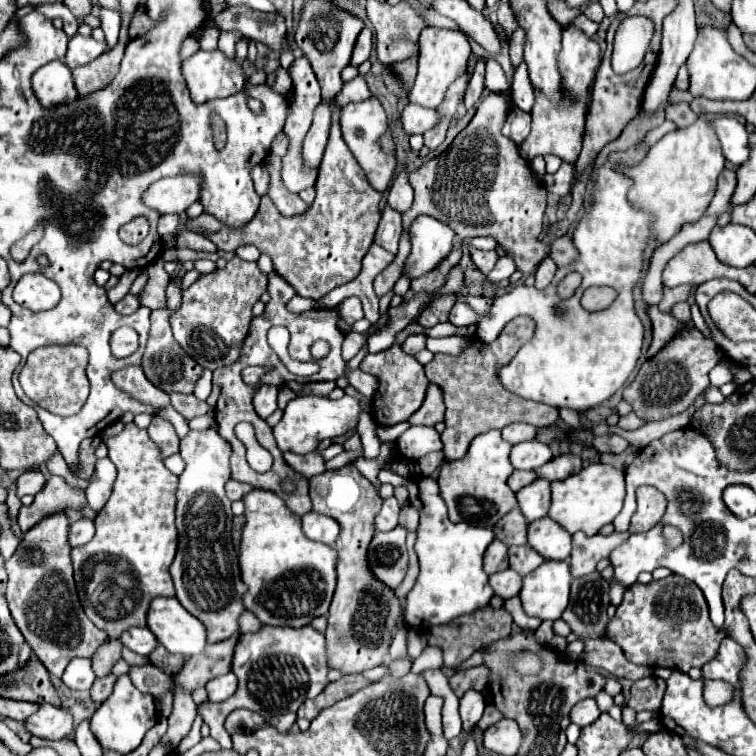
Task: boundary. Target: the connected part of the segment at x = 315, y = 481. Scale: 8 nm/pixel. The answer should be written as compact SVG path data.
M351 463L337 471L311 477L309 497L313 501L313 511L333 517L341 527L339 541L335 541L337 589L327 613L329 623L325 631L329 669L337 669L347 675L383 665L389 659L391 635L403 609L403 603L395 597L395 593L379 583L367 567L367 547L375 535L373 519L379 513L383 499L379 499L373 483L365 479Z

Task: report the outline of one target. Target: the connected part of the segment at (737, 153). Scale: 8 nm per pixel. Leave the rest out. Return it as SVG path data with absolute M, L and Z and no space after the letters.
M713 117L711 125L719 137L725 159L735 167L739 167L749 157L749 147L747 147L749 135L745 125L735 117Z

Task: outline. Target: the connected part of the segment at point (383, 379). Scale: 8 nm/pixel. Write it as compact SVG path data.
M399 343L391 345L383 353L367 353L367 357L361 363L361 369L377 377L379 381L379 389L375 391L375 397L371 401L371 417L377 425L389 427L399 421L407 421L421 407L429 381L425 377L423 365L413 355L403 353Z

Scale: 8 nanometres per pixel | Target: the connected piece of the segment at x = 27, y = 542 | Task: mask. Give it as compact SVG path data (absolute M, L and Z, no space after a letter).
M55 513L29 529L23 535L23 541L13 553L13 557L5 561L5 569L9 575L5 597L11 615L27 643L33 647L39 661L55 677L63 675L67 663L73 657L93 657L99 643L107 639L107 633L101 631L99 641L99 629L87 619L79 603L67 535L67 515Z

